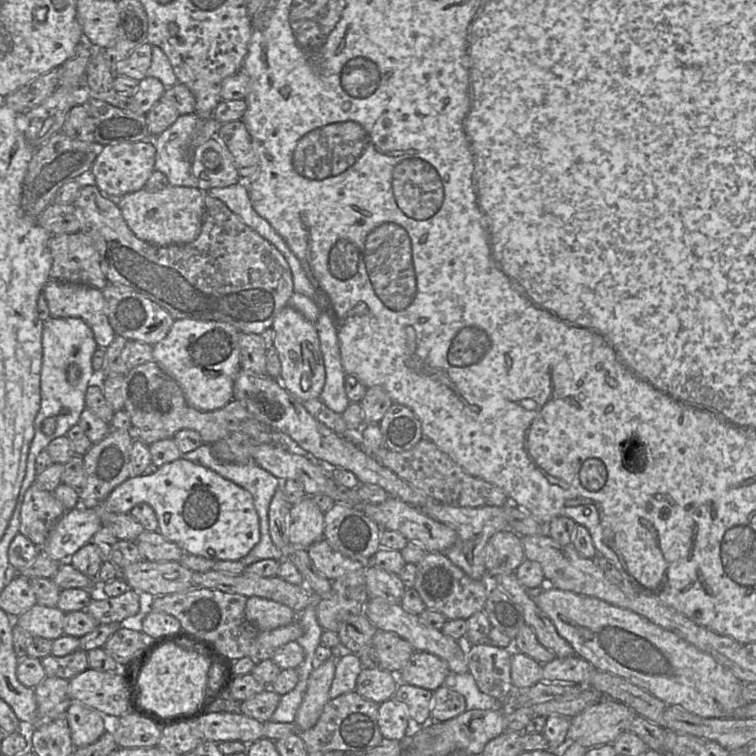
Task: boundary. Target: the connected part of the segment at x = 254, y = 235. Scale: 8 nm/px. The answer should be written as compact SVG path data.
M96 185L82 186L78 197L72 204L81 213L81 228L79 232L81 232L84 236L91 240L91 243L99 253L101 269L109 283L116 283L130 287L134 291L144 295L151 301L157 303L159 306L165 309L174 320L195 319L226 322L234 326L239 332L261 334L265 329L272 326L275 316L281 311L282 308L288 305L288 301L291 295L294 293L290 267L285 257L273 244L264 239L252 228L247 226L221 200L211 197L207 194L203 199L203 221L200 233L197 238L187 244L173 244L168 246L157 246L137 238L125 222L121 210L117 205L116 199L113 199L103 194Z

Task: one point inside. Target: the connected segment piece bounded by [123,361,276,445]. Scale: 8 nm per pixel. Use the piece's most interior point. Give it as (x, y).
(156, 405)

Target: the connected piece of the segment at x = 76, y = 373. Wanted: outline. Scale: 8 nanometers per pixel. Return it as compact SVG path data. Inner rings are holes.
M49 317L43 321L43 355L40 374L41 403L39 412L34 420L34 437L28 452L26 473L13 511L21 511L25 493L35 482L37 476L35 463L38 454L46 450L52 440L66 435L73 426L78 424L81 412L86 407L86 390L98 376L93 370L91 362L97 348L98 345L94 339L92 330L81 318ZM50 417L55 419L56 429L52 435L48 436L42 432L41 424L43 420Z

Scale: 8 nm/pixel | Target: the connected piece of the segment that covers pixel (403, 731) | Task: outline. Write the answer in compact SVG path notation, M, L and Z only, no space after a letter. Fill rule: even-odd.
M393 698L379 706L377 721L384 741L401 741L412 731L407 709Z

